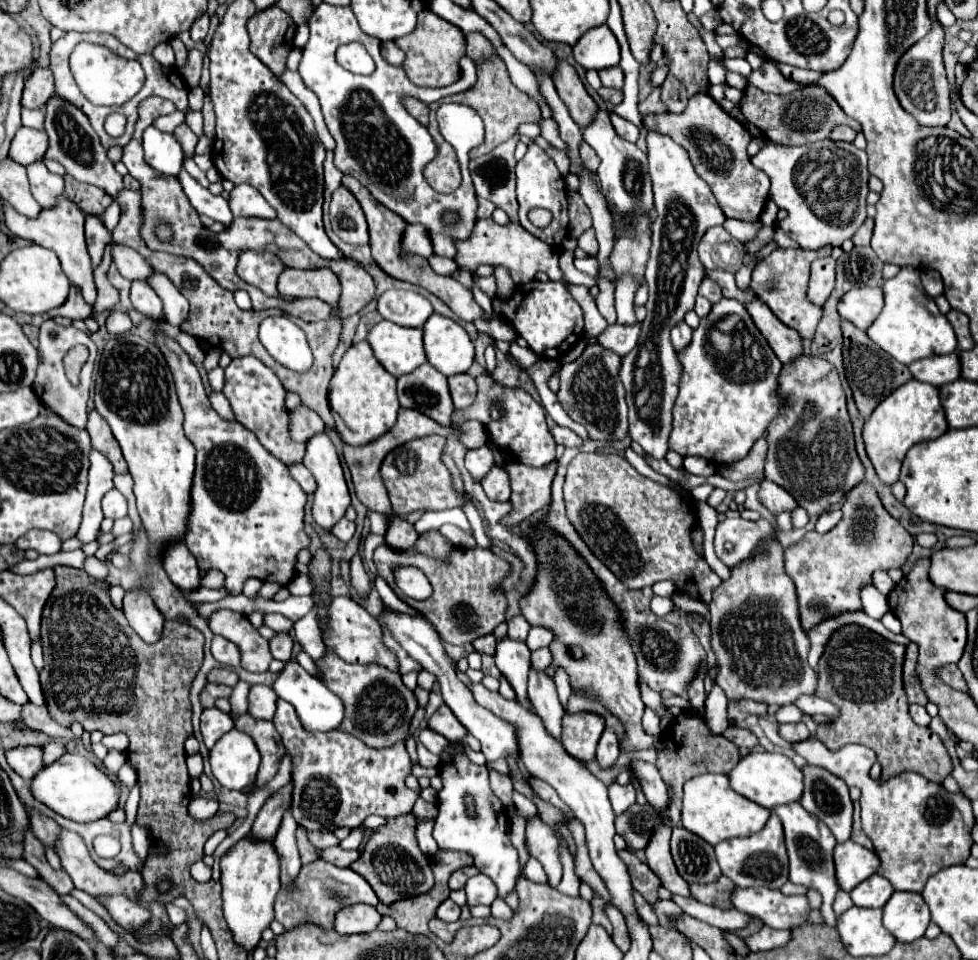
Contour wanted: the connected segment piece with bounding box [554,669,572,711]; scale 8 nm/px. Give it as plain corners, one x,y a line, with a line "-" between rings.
560,669
558,673
556,673
556,677
554,677
554,683
556,683
556,689
558,689
558,695
560,695
560,703
564,705
564,711
566,711
566,705
568,705
568,697
570,697
570,693
572,693
572,689
570,689
570,683
568,683
568,677
566,677
566,673

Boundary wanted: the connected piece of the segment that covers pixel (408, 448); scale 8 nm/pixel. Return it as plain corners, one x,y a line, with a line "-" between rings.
430,435
422,439
408,441
396,449
392,449
382,465
380,475
388,489
388,497
392,503
392,511
396,517
406,517
416,511
442,511
452,507
464,507
464,493
458,493
452,487
452,475
442,463
442,451
444,451
446,439
440,435

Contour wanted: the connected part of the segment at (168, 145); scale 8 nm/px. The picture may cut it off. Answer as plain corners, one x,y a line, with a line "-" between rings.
154,125
144,131
144,153
148,165
162,175
178,175
182,169
182,145
172,133
164,133

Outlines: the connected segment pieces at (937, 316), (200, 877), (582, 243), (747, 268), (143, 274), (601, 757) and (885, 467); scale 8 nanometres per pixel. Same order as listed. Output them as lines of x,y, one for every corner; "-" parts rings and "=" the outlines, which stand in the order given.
902,267
896,277
884,281
882,289
886,305
878,319
866,331
876,345
880,345
886,353
896,357
904,365
932,355
946,355
956,351
954,329
948,319
938,311
934,299
926,297
926,291
920,283
920,275
914,267
=
198,861
198,863
192,865
192,877
194,877
196,881
210,881
212,869
210,869
204,861
=
592,227
578,237
578,247
588,251
588,253
592,253
592,255
598,253
598,241
596,241
596,233
594,233
=
754,259
750,265
742,265
740,269
738,269
738,273
736,273
736,283
738,283
738,287
748,287
750,285
750,275
752,275
752,269
754,269
754,265
758,263
760,259
=
112,243
112,261
116,263
118,271
130,281
136,281
136,279
146,281
148,275
152,273
152,267
146,263
146,259
142,259
138,251
134,251
126,245
=
604,729
600,741
598,741
598,749
596,749
596,761
600,765
600,769
608,769
616,763
620,755
620,747
618,747
618,735
612,729
=
912,379
902,385
902,389
896,389
890,397
886,397
886,401
882,401
882,405
878,405
878,409
874,409
874,413
864,425
866,451
872,459
878,477
888,485
896,483
908,449
920,441
938,439
942,433
946,433
946,429
948,425
940,403
938,387

